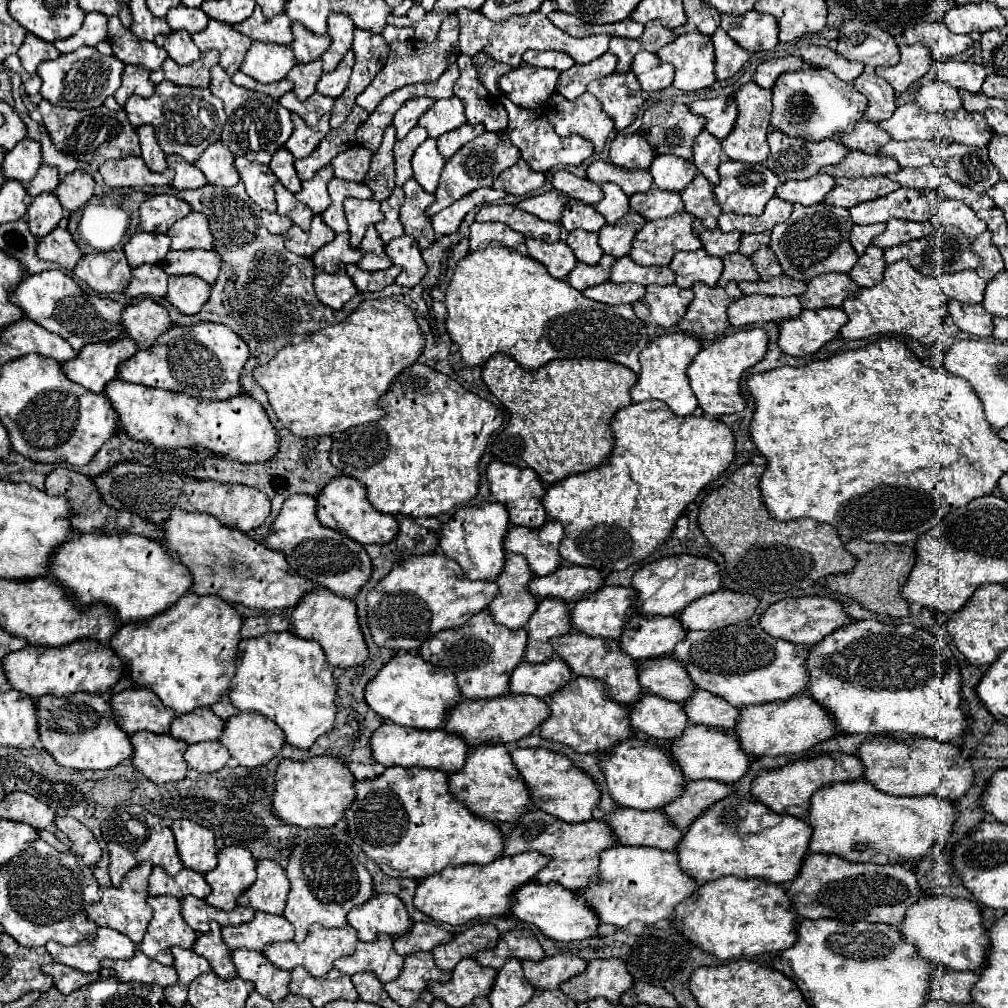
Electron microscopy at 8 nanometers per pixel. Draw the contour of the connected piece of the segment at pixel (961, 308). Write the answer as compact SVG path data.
M950 301L950 317L954 319L956 327L976 335L976 337L990 337L992 335L992 315L980 303L960 303Z

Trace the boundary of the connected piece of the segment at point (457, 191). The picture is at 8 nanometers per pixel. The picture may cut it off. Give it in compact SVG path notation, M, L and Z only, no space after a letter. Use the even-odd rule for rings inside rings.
M484 133L482 137L476 137L474 141L470 141L470 145L464 145L450 161L446 161L446 167L440 175L440 185L434 193L434 203L426 209L426 215L432 217L438 211L450 207L454 201L458 201L460 197L472 193L474 189L480 187L492 187L494 179L508 167L512 167L518 161L518 149L508 141L508 137L504 133Z

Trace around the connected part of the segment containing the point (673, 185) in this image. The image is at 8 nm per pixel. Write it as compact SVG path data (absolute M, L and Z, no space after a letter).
M656 155L648 171L658 189L678 193L696 177L696 165L674 155Z

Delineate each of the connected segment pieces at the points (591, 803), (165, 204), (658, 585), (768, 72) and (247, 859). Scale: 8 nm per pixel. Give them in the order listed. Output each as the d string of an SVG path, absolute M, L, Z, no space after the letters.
M514 749L512 753L516 769L522 773L526 785L532 791L532 805L568 823L584 823L592 819L592 811L600 803L600 789L596 781L574 767L574 763L556 751L548 749Z
M154 195L140 205L140 227L150 233L166 233L178 219L192 213L192 207L174 195Z
M672 555L662 557L650 565L644 565L634 575L634 585L640 597L640 613L642 615L678 615L682 613L692 601L722 589L722 575L718 565L708 557L696 555Z
M780 57L780 59L764 61L762 65L758 65L756 75L754 75L754 81L760 87L764 87L764 89L772 89L774 83L776 83L776 79L782 73L796 71L796 69L802 69L802 67L804 67L804 61L800 57Z
M224 847L218 851L218 867L206 875L212 893L206 897L208 905L218 909L234 909L238 895L254 883L256 861L250 849Z

